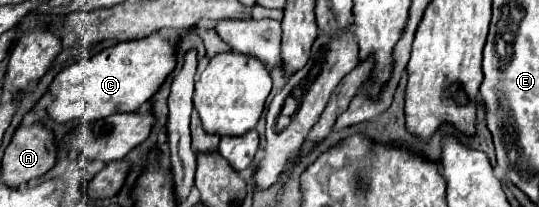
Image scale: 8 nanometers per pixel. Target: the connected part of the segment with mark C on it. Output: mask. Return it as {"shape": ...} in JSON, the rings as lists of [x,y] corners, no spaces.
{"shape":[[[154,33],[138,41],[122,41],[91,58],[82,58],[62,69],[48,87],[52,103],[46,107],[50,119],[64,123],[72,119],[96,121],[114,113],[132,113],[146,103],[174,69],[174,45]]]}

